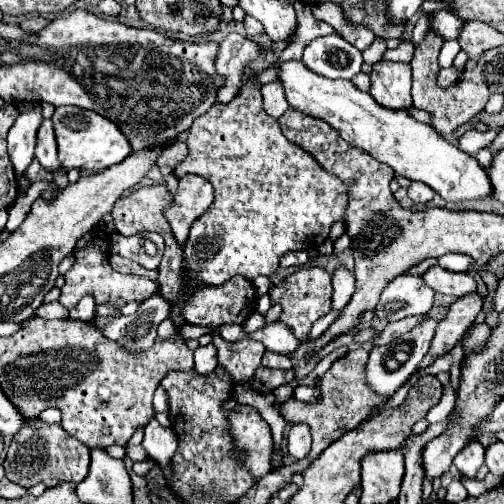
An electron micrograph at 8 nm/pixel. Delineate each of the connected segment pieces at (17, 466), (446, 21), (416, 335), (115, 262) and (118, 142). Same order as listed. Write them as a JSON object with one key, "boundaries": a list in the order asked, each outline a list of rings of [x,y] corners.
{"boundaries":[[[[32,420],[32,424],[28,422],[24,428],[20,428],[14,434],[6,460],[4,460],[4,470],[6,470],[8,480],[12,480],[24,488],[30,488],[38,482],[44,482],[48,488],[52,488],[62,482],[78,484],[88,474],[88,464],[90,464],[88,446],[84,446],[80,440],[72,438],[60,424]]],[[[438,10],[432,14],[432,30],[436,34],[440,34],[442,38],[454,38],[452,34],[460,34],[462,32],[462,26],[466,22],[462,18],[458,18],[456,14],[452,12],[446,12],[446,10]]],[[[434,306],[424,314],[424,320],[416,328],[412,328],[404,336],[392,340],[392,344],[370,350],[370,360],[368,360],[368,366],[366,366],[366,380],[368,380],[368,384],[372,386],[374,392],[380,392],[388,398],[392,394],[396,394],[396,390],[412,376],[418,362],[426,356],[426,352],[430,348],[430,342],[432,342],[432,336],[436,332],[436,326],[444,320],[446,314],[448,314],[446,306]]],[[[110,256],[110,264],[116,272],[120,274],[134,274],[134,276],[142,276],[142,278],[148,278],[150,272],[154,272],[154,278],[150,278],[152,282],[156,282],[158,278],[158,270],[146,270],[146,268],[140,268],[140,264],[132,262],[132,260],[126,260],[126,258],[120,258],[120,256]]],[[[58,106],[52,114],[54,134],[58,142],[58,156],[66,170],[78,168],[86,172],[102,172],[114,164],[120,164],[130,154],[130,144],[122,132],[104,116],[76,106]]]]}

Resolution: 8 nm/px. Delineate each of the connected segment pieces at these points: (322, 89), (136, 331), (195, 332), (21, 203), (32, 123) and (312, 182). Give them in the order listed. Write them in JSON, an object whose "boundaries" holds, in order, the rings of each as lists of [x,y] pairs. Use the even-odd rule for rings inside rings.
{"boundaries":[[[[298,60],[282,62],[276,80],[282,82],[284,96],[292,110],[300,110],[312,118],[328,122],[348,144],[362,148],[378,162],[388,164],[396,176],[424,182],[446,202],[474,200],[492,194],[488,174],[476,158],[446,142],[430,124],[422,124],[408,116],[406,110],[382,108],[368,92],[358,90],[352,80],[324,78]]],[[[158,288],[152,296],[148,296],[146,300],[140,302],[140,308],[138,308],[136,314],[132,314],[132,316],[110,316],[110,318],[106,318],[104,322],[98,324],[98,330],[106,338],[110,338],[110,340],[114,340],[118,344],[124,344],[124,348],[128,348],[132,352],[142,352],[142,350],[148,350],[154,344],[154,340],[158,336],[156,328],[168,316],[170,316],[170,302],[162,296],[162,292]]],[[[184,324],[184,326],[182,326],[182,334],[184,334],[186,338],[200,338],[200,336],[204,336],[204,334],[212,334],[212,330],[210,330],[210,328],[204,328],[204,326]]],[[[32,182],[26,190],[20,190],[18,192],[18,198],[14,200],[14,204],[10,206],[10,218],[8,218],[8,222],[6,222],[6,232],[14,232],[22,222],[24,222],[24,218],[28,216],[28,212],[30,212],[30,206],[32,206],[32,202],[40,196],[40,192],[42,190],[46,190],[46,188],[50,188],[50,190],[56,190],[56,184],[46,184],[46,182]]],[[[20,104],[20,116],[8,132],[8,154],[14,164],[16,176],[24,176],[30,162],[34,160],[34,142],[36,128],[40,126],[40,106],[38,104]]],[[[250,78],[242,92],[228,104],[214,104],[206,114],[198,116],[186,134],[190,148],[184,162],[174,168],[174,176],[196,174],[214,186],[214,202],[198,216],[184,244],[184,276],[194,286],[222,286],[232,276],[254,280],[260,274],[274,274],[282,254],[290,250],[320,248],[328,238],[330,226],[344,218],[348,206],[348,188],[338,176],[326,172],[306,150],[284,138],[278,120],[262,108],[260,88]]]]}

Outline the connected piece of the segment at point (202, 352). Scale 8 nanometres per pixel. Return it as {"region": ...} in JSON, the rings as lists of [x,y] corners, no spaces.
{"region":[[[206,344],[206,346],[198,346],[198,350],[194,352],[196,356],[196,372],[200,374],[208,374],[216,368],[216,346],[214,344]]]}

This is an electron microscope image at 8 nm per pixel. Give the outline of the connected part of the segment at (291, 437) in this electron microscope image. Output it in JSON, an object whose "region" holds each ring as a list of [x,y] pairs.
{"region":[[[292,424],[288,432],[288,454],[302,460],[310,448],[310,428],[302,424]]]}

